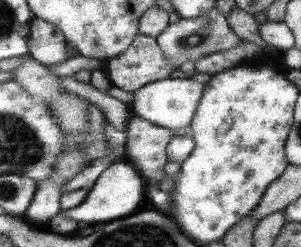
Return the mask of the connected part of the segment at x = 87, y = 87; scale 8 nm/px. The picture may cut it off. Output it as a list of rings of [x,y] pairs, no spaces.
[[[60,77],[60,81],[68,91],[99,107],[109,122],[124,132],[127,121],[133,116],[131,107],[109,96],[108,92],[97,90],[91,83],[83,84],[72,77]]]

